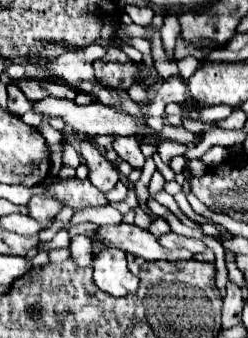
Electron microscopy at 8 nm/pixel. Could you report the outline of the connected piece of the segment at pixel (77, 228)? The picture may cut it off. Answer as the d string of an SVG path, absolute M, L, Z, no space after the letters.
M79 223L70 229L70 239L79 234L85 234L86 236L93 238L94 233L96 232L96 229L98 229L98 227L99 225L96 225L95 223Z

